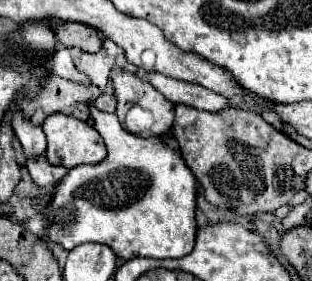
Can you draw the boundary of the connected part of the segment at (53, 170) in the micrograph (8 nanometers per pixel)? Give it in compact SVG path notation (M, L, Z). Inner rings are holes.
M36 156L32 160L26 162L26 168L32 176L32 180L42 186L42 188L54 188L64 176L66 176L66 168L60 168L60 166L52 166L48 164L48 160L44 156Z

